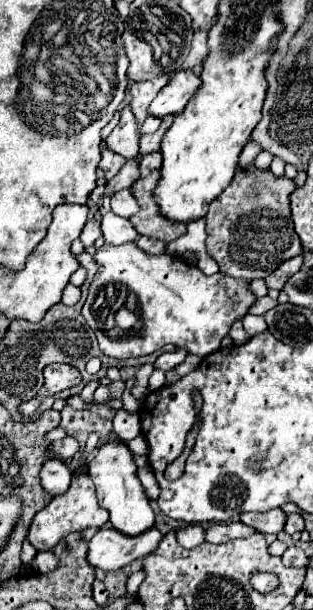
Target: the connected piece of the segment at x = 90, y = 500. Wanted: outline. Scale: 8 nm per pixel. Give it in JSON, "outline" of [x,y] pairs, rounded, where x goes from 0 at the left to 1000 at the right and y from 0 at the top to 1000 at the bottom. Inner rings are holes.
{"outline":[[[243,784],[230,787],[224,800],[204,810],[173,813],[166,823],[109,846],[96,859],[89,885],[115,902],[166,902],[211,875],[268,866],[326,866],[326,859],[339,856],[345,856],[345,839],[313,826],[300,790],[288,784]]]}

